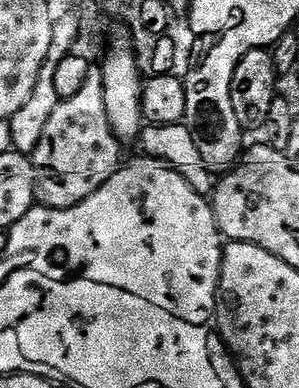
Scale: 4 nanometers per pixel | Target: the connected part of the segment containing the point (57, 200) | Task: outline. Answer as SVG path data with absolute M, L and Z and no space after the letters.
M89 70L86 85L79 93L65 99L50 113L46 130L38 149L30 156L36 178L36 202L45 207L66 209L86 201L122 165L120 159L121 140L112 132L110 117L106 117L106 93L104 92L104 72Z

